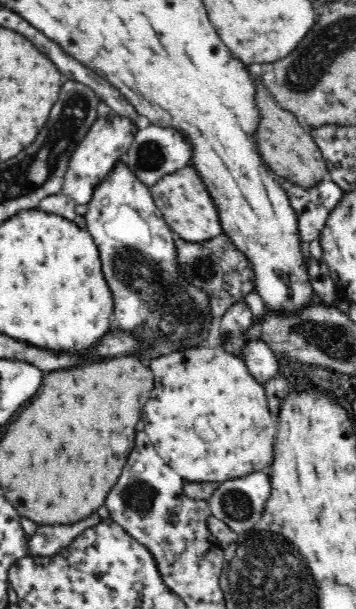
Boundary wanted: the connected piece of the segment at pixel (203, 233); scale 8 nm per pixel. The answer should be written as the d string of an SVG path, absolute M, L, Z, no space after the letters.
M194 164L179 168L171 174L161 176L153 186L149 187L157 208L163 213L167 224L187 242L205 242L222 232L222 224L217 205L206 189Z

